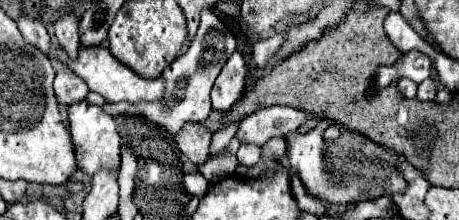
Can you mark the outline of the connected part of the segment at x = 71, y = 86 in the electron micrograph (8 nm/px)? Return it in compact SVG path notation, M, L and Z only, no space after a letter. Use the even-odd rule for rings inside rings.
M59 70L57 72L53 88L55 88L55 96L57 96L59 104L65 104L65 106L71 104L73 100L85 98L89 94L87 84L69 70Z

